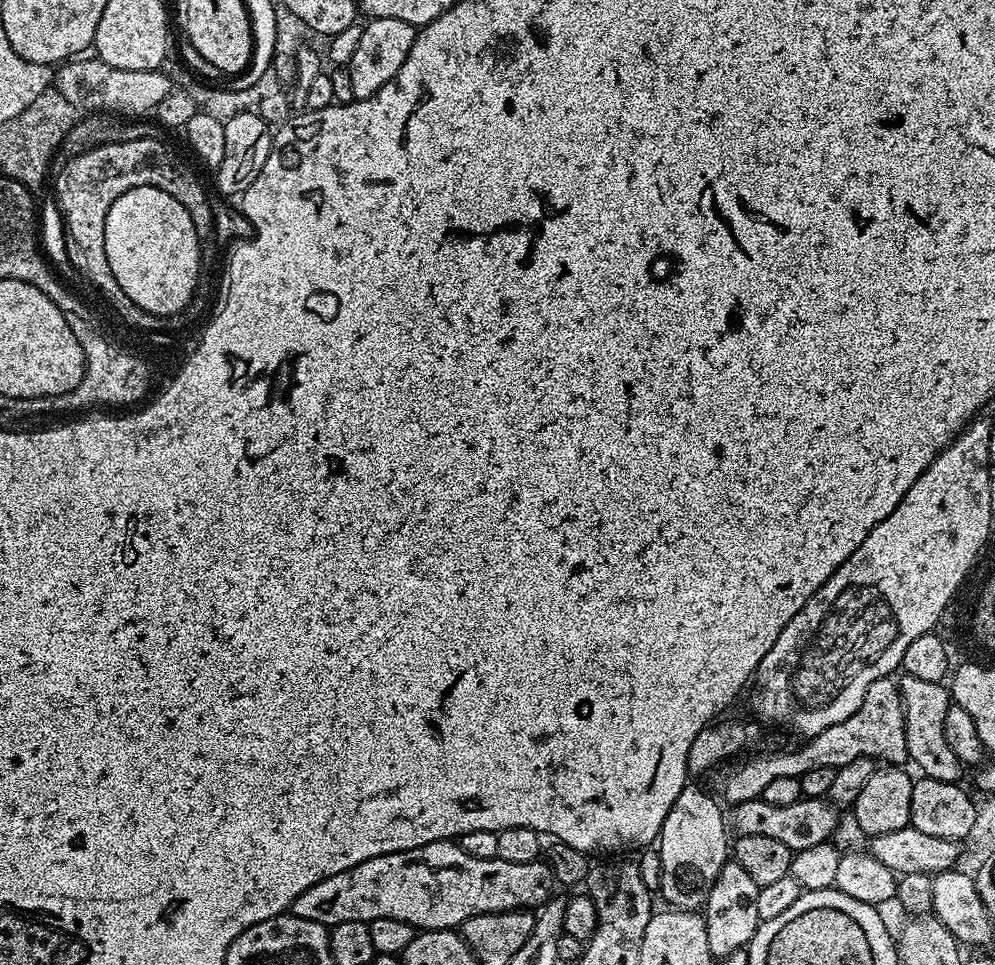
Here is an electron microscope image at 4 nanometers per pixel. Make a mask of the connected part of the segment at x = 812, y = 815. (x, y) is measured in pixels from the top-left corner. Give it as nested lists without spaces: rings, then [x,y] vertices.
[[[757,798],[731,805],[730,828],[736,836],[766,834],[766,838],[783,842],[795,854],[833,839],[832,835],[836,832],[835,811],[837,809],[824,798],[801,798],[798,802],[790,802],[790,806],[770,806],[770,802]]]

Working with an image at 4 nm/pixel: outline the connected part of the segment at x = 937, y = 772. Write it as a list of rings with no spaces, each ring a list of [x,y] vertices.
[[[901,675],[898,680],[900,701],[904,707],[906,726],[906,750],[909,761],[917,764],[923,775],[938,782],[957,783],[961,778],[962,765],[958,754],[950,750],[946,742],[946,710],[953,704],[949,689],[941,682],[926,682],[923,678]]]

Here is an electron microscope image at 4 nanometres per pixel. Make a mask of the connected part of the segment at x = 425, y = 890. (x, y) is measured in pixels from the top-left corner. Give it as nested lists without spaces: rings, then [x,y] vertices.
[[[439,840],[414,850],[370,858],[350,870],[342,870],[342,874],[334,874],[310,886],[310,890],[298,894],[290,912],[293,916],[325,926],[355,920],[367,922],[374,918],[398,918],[398,922],[406,922],[416,930],[456,930],[470,918],[482,914],[539,909],[553,895],[552,886],[552,871],[543,859],[534,862],[506,862],[470,858],[470,854],[463,852],[459,843]]]

